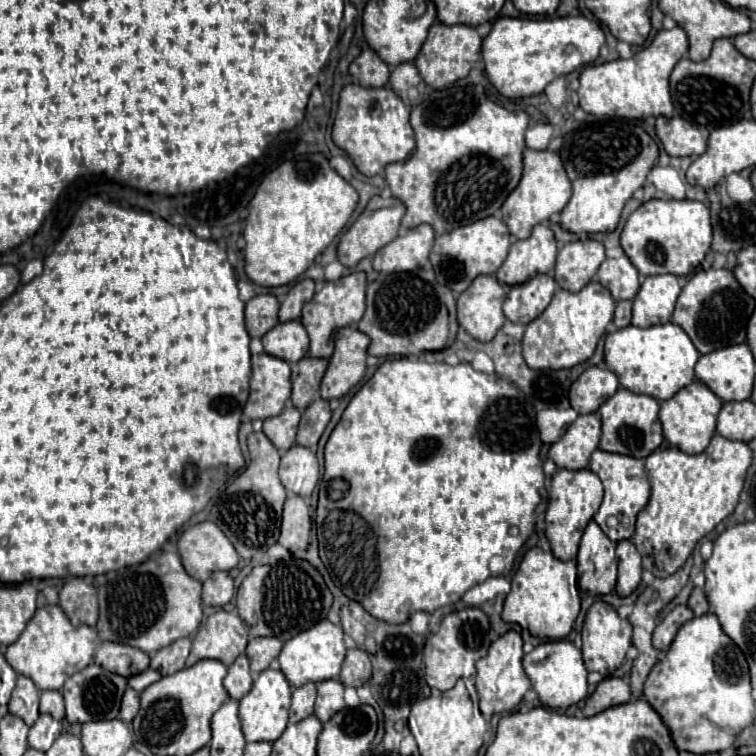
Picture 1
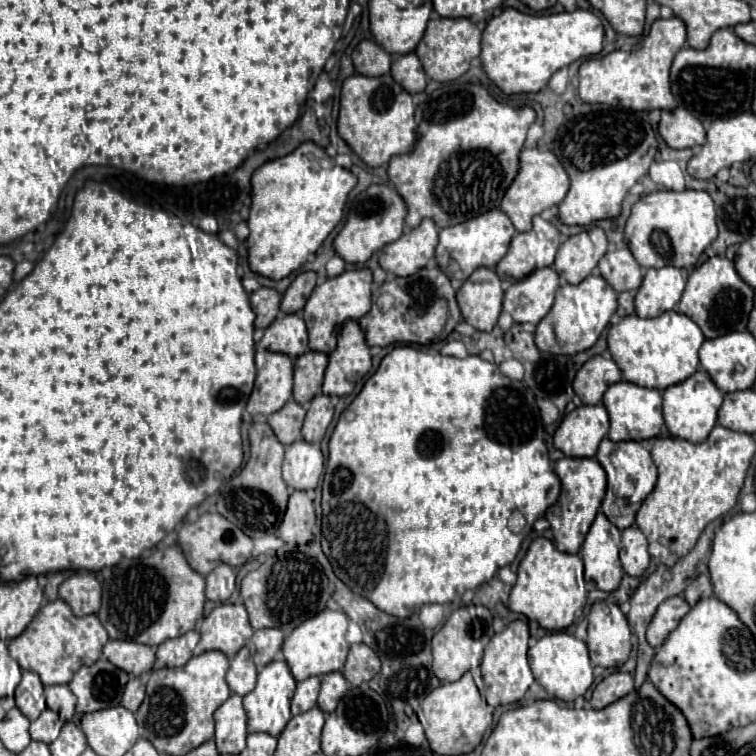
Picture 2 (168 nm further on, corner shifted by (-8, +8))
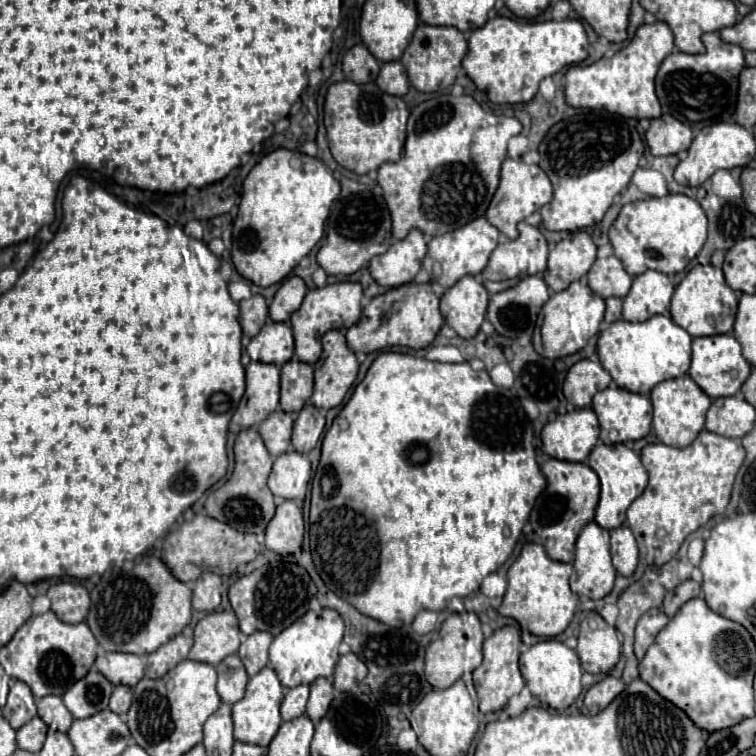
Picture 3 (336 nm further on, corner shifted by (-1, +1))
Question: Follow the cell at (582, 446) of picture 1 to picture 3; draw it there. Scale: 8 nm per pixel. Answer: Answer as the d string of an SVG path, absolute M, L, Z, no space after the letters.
M579 408L547 422L541 450L557 460L585 462L599 438L599 422L591 408Z

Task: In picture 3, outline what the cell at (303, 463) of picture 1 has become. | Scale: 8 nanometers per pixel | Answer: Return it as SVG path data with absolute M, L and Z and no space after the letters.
M289 450L275 458L267 486L273 492L273 496L303 500L307 494L309 480L311 480L309 458L305 454Z

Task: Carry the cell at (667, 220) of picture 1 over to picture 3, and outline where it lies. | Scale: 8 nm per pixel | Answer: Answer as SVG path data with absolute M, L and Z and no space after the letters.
M667 194L663 198L647 198L625 204L617 216L617 220L609 228L609 240L613 244L615 256L623 262L627 274L637 276L645 270L657 270L663 274L677 274L685 270L685 266L699 254L707 240L707 216L701 204L685 194Z

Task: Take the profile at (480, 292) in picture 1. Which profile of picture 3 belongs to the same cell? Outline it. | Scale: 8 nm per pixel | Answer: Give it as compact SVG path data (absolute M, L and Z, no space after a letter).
M463 276L441 296L441 314L445 322L461 336L473 338L485 320L489 294L475 276Z

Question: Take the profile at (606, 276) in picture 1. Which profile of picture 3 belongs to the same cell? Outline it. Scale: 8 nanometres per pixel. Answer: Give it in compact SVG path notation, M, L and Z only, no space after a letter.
M617 256L609 258L597 258L587 274L589 288L599 294L601 298L625 298L631 288L631 276L625 272L623 264Z

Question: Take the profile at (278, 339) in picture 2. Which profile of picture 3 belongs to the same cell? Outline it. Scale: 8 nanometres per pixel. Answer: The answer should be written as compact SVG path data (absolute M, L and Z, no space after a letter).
M267 322L261 332L251 338L245 348L251 360L267 362L275 366L283 366L293 356L293 332L289 324L283 322Z

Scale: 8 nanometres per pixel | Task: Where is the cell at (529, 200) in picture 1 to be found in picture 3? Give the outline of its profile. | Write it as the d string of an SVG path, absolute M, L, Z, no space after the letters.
M505 158L501 164L501 182L497 192L493 194L491 206L487 208L487 220L501 232L505 234L509 240L517 238L517 224L521 220L525 220L529 214L537 212L541 206L545 206L547 202L551 202L551 182L547 178L547 174L543 174L543 170L539 170L537 164L529 166L523 160L511 160Z

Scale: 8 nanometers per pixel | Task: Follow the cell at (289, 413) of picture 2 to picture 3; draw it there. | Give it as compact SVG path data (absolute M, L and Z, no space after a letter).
M281 408L275 410L267 420L263 420L257 430L269 450L269 454L273 458L277 458L279 454L287 452L291 446L291 428L293 428L293 418L283 412Z

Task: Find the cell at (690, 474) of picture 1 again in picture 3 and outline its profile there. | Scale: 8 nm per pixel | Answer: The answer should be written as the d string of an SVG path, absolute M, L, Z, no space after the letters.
M701 430L699 436L691 442L691 446L685 446L685 448L673 448L661 442L647 444L641 450L641 462L649 474L649 484L643 490L643 494L637 500L633 500L633 504L627 510L627 524L637 538L639 556L647 560L647 564L655 564L655 566L669 562L691 532L695 532L711 516L721 514L727 508L729 498L731 498L733 480L743 460L745 460L745 450L737 440L713 434L709 430Z

